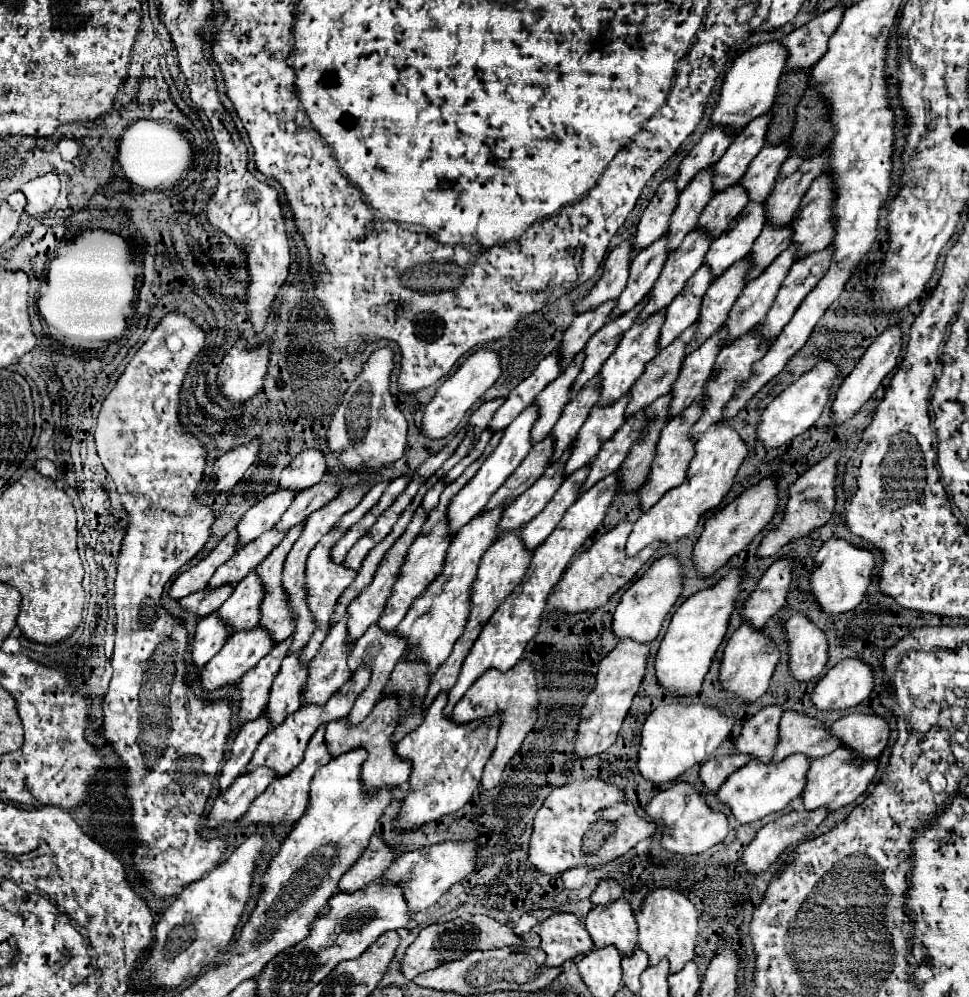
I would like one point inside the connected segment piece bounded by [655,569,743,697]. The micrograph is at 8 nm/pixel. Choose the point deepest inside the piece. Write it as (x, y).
(697, 628)

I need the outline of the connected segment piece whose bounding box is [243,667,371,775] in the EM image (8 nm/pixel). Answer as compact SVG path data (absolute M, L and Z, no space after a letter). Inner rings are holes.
M361 667L359 671L355 671L355 673L351 675L351 679L341 687L341 691L337 691L337 693L329 699L327 705L323 705L323 707L305 705L305 707L301 707L299 711L295 711L293 715L289 715L283 725L275 727L273 731L269 731L269 733L263 737L263 741L259 743L259 747L257 747L257 751L255 751L255 755L253 755L253 759L251 759L251 763L247 763L247 767L243 769L243 773L251 773L251 771L255 771L255 767L269 767L271 771L275 771L275 775L285 775L287 771L291 771L291 767L299 765L299 759L303 759L303 751L305 751L305 747L307 747L311 735L317 731L317 727L347 717L349 711L351 711L351 707L353 707L353 703L355 703L355 699L359 697L359 693L363 691L363 687L367 687L369 675L371 675L369 669Z

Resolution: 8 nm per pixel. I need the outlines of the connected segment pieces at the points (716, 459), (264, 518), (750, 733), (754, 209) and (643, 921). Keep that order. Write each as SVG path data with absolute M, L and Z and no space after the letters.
M719 425L717 429L699 435L699 439L695 441L695 455L689 463L685 481L675 489L669 489L659 499L659 503L655 503L647 513L643 513L633 523L633 531L627 539L625 553L631 557L655 541L675 543L677 539L693 533L699 519L707 511L713 511L723 501L723 497L729 493L729 489L733 485L733 477L745 457L747 457L747 447L739 439L737 431L731 427Z
M275 491L263 497L257 505L253 505L237 525L239 547L251 543L255 537L271 529L287 511L287 507L293 503L293 497L295 497L293 491Z
M763 707L753 715L735 739L735 753L745 753L751 759L769 763L775 743L779 739L779 719L783 715L781 707Z
M747 203L739 219L735 219L735 223L731 223L731 227L727 227L727 231L719 239L715 239L703 263L711 267L711 273L715 277L723 275L723 271L727 271L731 263L737 263L749 253L763 225L765 225L765 205Z
M655 889L647 895L641 909L635 913L639 925L637 947L649 955L649 963L655 965L661 959L669 961L669 973L679 971L687 961L693 959L697 939L697 911L693 903L679 891Z

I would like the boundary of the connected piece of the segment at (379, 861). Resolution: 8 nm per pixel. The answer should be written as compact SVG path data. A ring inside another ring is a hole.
M373 835L363 855L355 861L355 867L351 867L339 881L339 891L355 893L361 887L367 887L369 883L377 881L381 873L395 861L397 855L399 853L395 853L389 845L385 845L379 835Z

